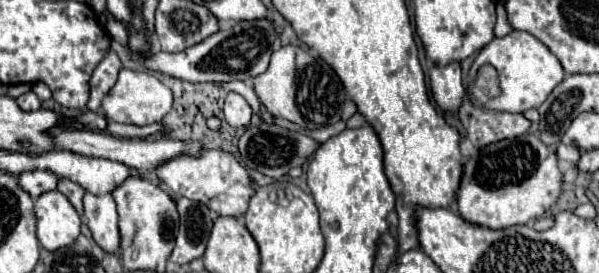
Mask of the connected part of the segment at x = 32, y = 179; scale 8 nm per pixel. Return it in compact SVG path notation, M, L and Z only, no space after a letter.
M33 170L33 172L23 172L17 176L17 184L33 198L37 200L39 194L55 190L57 188L57 176L51 172L43 170Z

